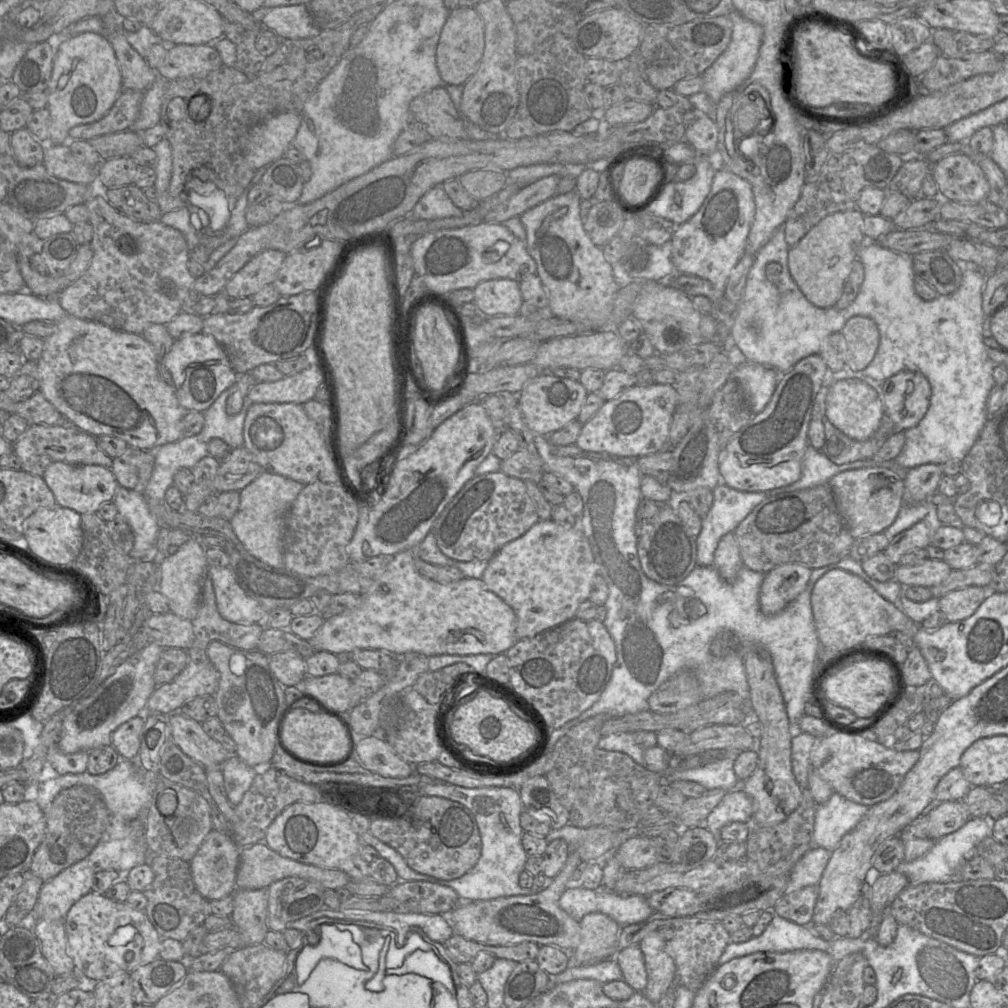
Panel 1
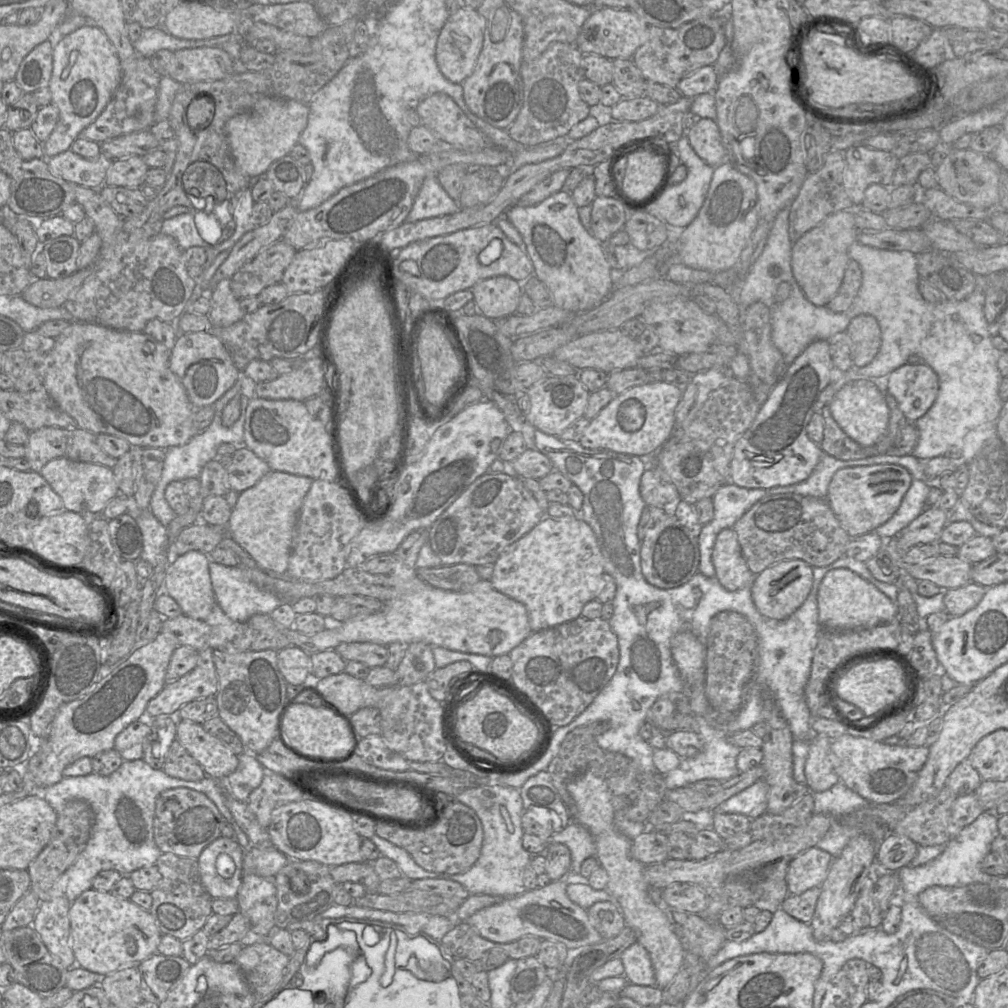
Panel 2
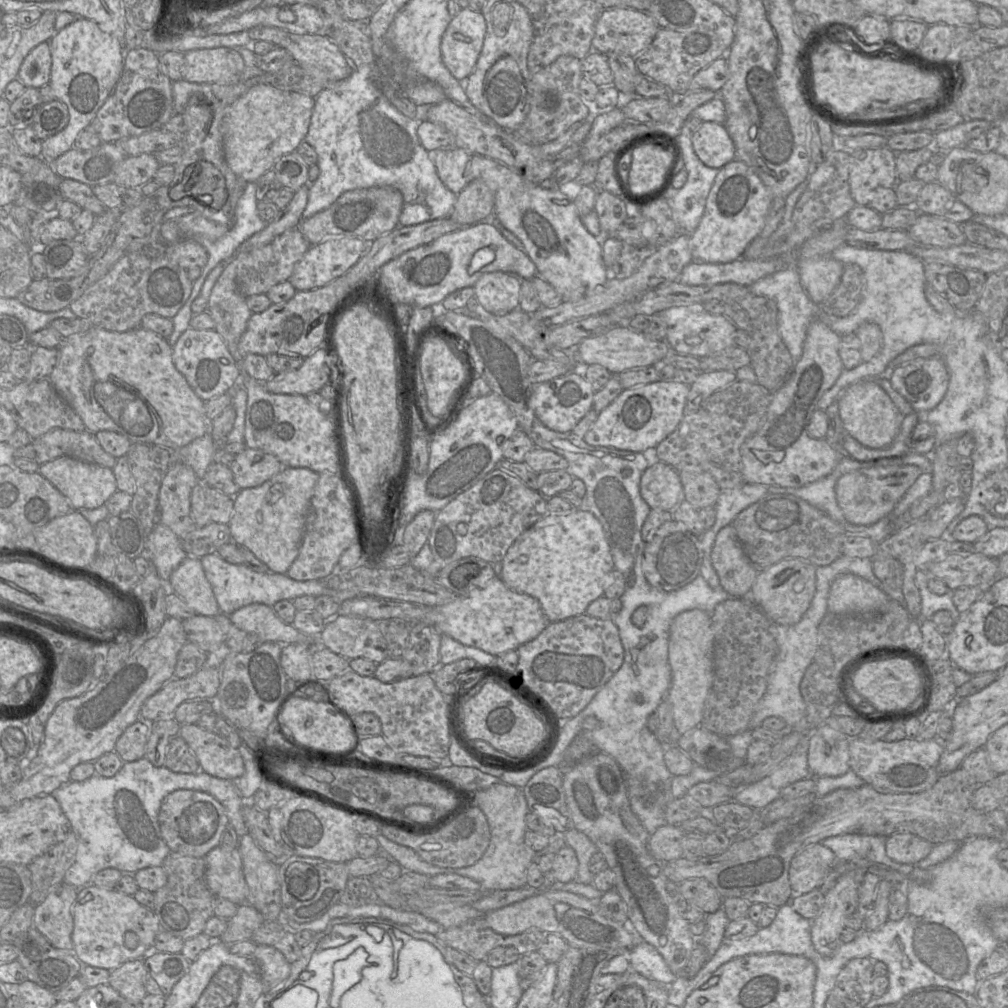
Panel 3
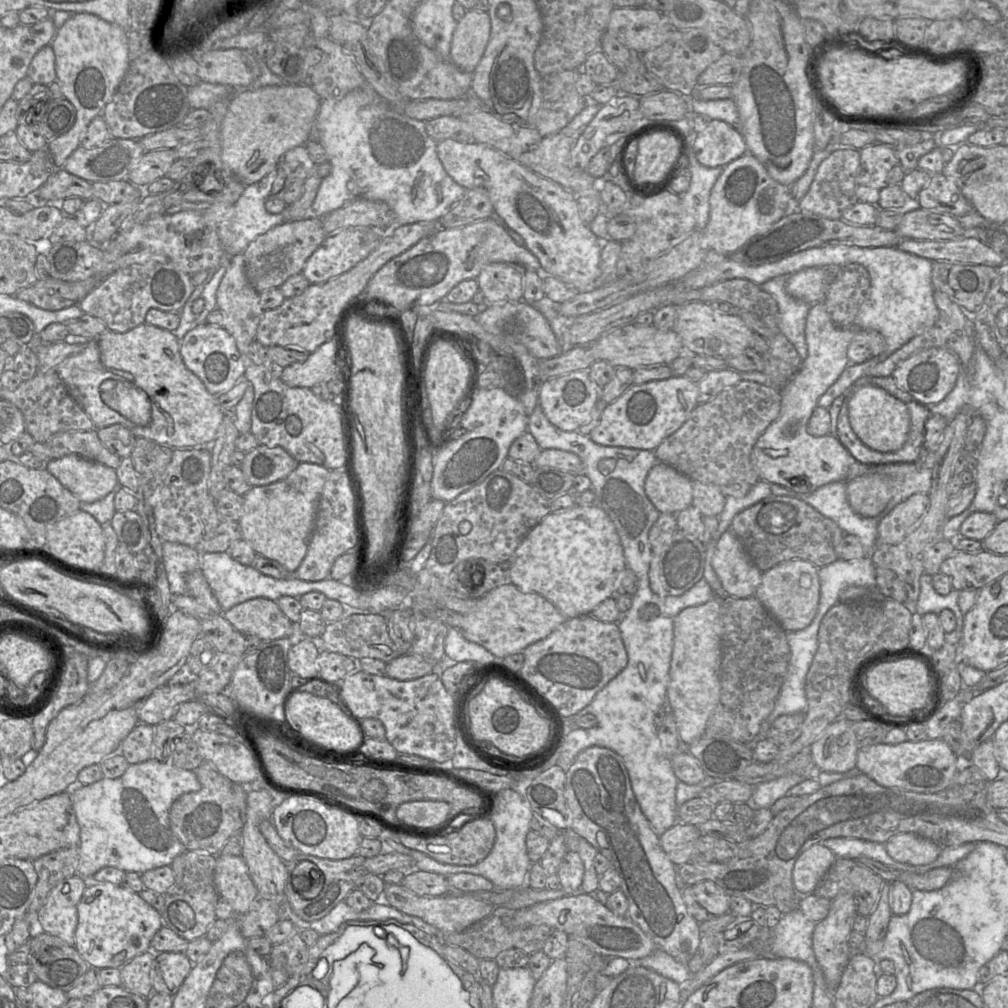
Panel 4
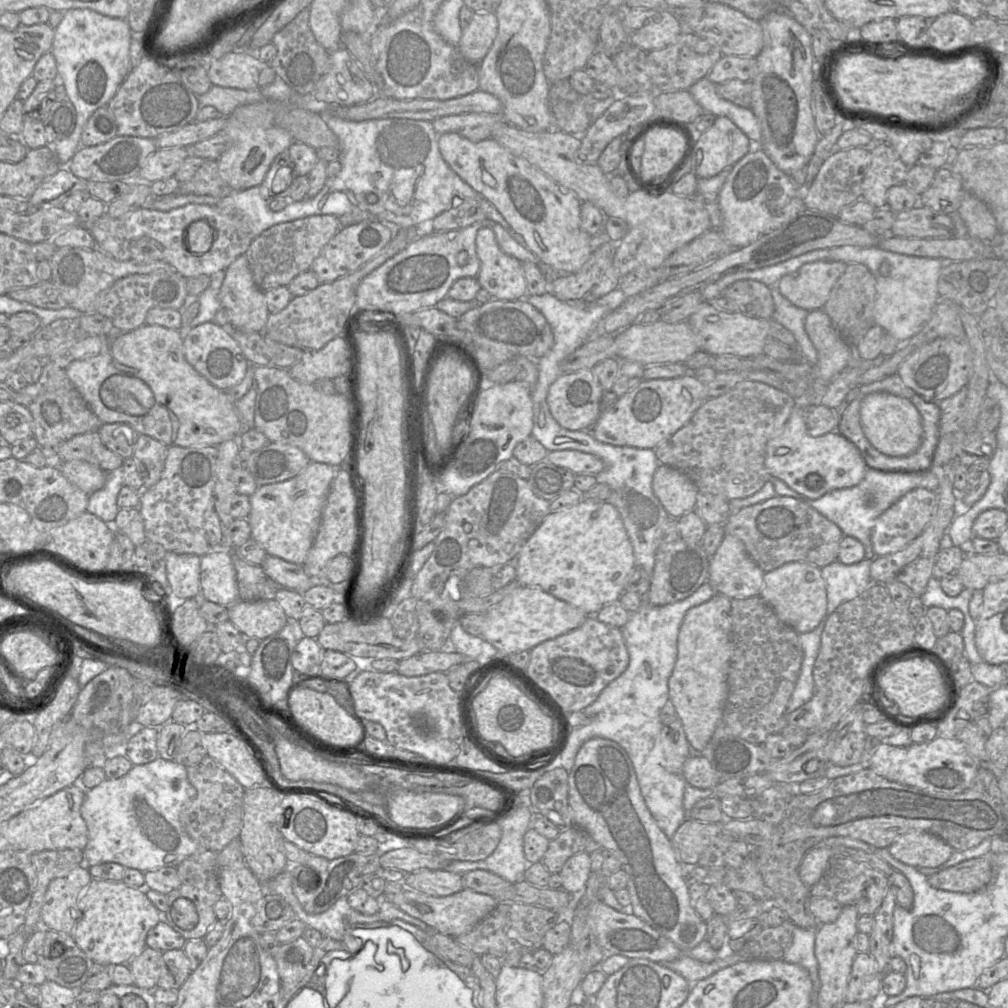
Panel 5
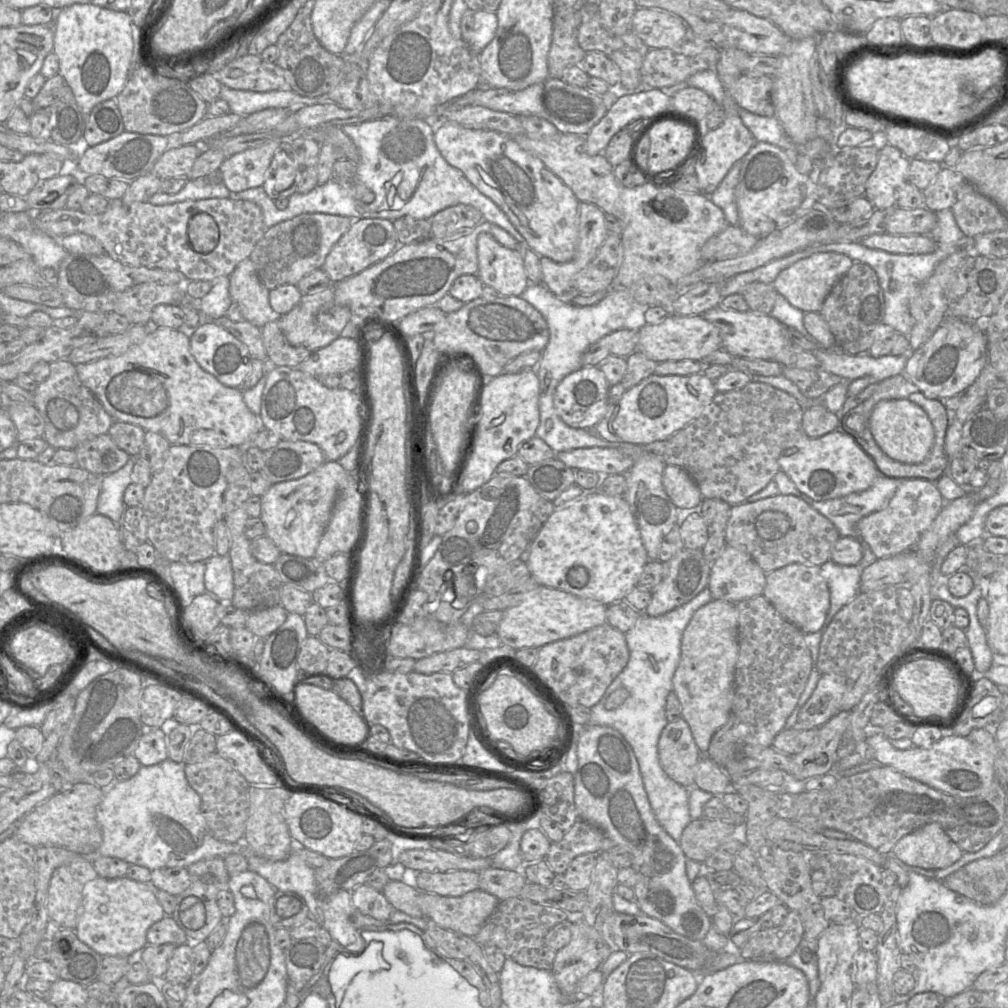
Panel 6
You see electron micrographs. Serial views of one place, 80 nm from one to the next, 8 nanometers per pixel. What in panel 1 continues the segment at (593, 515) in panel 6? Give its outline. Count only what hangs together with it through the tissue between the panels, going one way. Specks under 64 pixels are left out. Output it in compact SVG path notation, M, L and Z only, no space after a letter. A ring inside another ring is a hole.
M540 519L524 535L504 545L488 561L481 579L490 591L514 610L519 640L534 637L574 619L579 605L588 600L596 575L597 565L589 542L579 527L579 519L578 528L566 528L552 519Z

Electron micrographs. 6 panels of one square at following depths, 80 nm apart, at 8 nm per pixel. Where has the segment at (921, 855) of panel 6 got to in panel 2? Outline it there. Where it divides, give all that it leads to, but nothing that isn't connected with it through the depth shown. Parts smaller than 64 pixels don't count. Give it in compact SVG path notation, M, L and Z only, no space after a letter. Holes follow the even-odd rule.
M889 833L878 842L876 861L888 871L897 872L900 868L910 865L918 851L918 845L910 838Z

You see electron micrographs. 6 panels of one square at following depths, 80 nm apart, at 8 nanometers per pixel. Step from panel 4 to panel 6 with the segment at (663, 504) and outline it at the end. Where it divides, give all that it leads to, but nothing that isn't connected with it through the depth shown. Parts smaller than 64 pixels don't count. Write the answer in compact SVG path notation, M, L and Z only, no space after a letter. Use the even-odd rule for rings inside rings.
M665 465L662 484L672 503L679 509L699 509L703 497L695 481L682 468Z

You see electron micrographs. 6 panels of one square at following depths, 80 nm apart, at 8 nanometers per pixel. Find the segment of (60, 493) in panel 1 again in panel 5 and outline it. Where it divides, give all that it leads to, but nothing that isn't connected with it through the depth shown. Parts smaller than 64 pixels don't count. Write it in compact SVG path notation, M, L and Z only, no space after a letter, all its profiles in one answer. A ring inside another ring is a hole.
M63 461L58 468L68 481L88 495L101 489L106 481L107 473L86 461Z

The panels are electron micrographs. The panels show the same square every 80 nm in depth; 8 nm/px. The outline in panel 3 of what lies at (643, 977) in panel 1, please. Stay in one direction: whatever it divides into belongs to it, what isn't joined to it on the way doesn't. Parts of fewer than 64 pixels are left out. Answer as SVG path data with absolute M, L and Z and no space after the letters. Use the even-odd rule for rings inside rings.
M640 942L626 952L632 971L650 980L671 985L678 976L673 974L655 947Z

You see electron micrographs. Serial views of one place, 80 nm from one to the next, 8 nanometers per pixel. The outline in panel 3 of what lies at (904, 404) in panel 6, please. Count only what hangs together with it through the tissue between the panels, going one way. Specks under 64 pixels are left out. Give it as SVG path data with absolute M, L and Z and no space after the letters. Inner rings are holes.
M873 380L856 381L850 384L840 391L836 401L838 401L843 427L861 444L880 449L893 442L903 416L889 395Z

